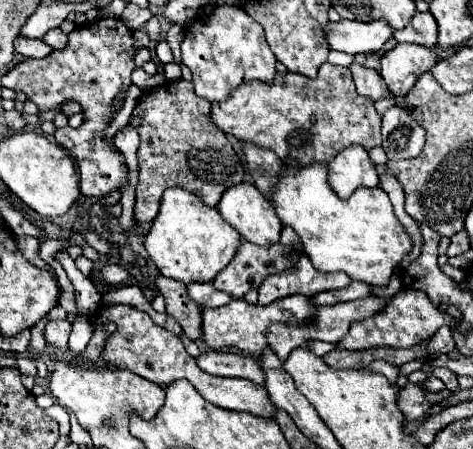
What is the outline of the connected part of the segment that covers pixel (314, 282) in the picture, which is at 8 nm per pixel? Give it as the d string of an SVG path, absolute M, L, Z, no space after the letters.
M302 255L296 263L296 267L286 269L282 273L274 273L266 277L258 289L258 305L268 305L276 299L300 293L312 297L320 291L332 291L332 289L344 289L352 283L352 279L346 273L322 273L312 267L312 261Z

